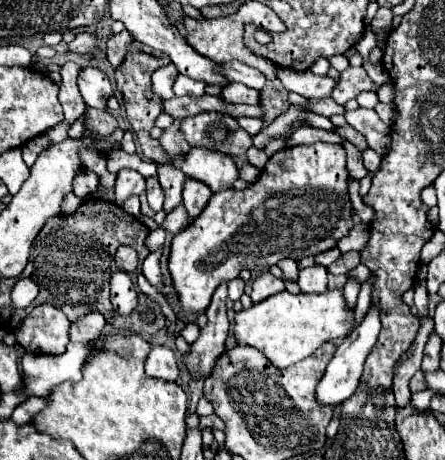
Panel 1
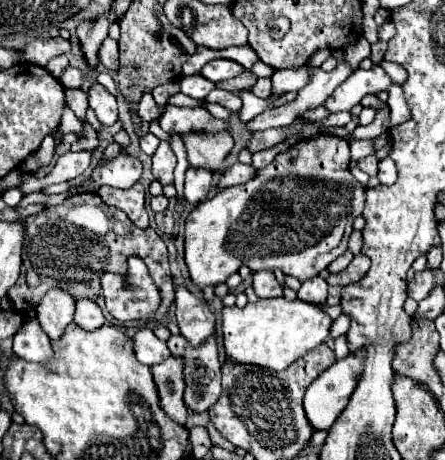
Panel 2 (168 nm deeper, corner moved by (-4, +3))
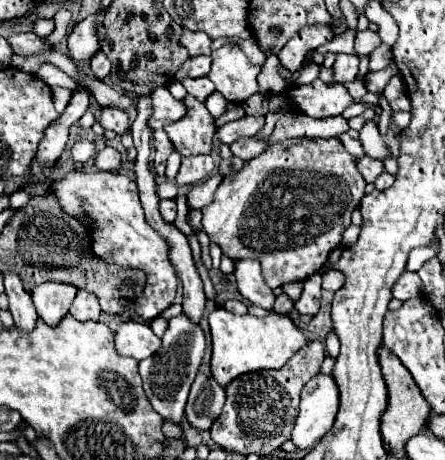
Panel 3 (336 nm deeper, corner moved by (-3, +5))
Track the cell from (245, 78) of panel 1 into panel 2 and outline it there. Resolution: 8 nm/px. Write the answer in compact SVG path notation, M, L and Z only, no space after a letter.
M216 59L216 61L210 61L206 63L206 67L202 67L202 77L218 83L218 81L224 81L228 77L236 77L244 71L242 65L234 63L234 61L228 61L228 59Z

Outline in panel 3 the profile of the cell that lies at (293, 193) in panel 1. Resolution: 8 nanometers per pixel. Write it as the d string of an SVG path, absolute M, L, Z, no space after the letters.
M337 137L281 141L271 145L261 157L247 161L239 173L223 177L213 203L203 207L203 229L211 243L219 245L229 259L257 259L271 289L293 281L305 281L317 273L327 263L329 253L341 245L341 235L351 225L351 213L359 207L365 185L353 157Z

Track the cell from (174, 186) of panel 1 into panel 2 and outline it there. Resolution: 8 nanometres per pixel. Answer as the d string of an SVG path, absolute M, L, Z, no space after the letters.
M160 141L156 153L152 155L152 173L154 179L162 185L168 185L174 181L174 167L176 167L176 155L170 149L166 141Z

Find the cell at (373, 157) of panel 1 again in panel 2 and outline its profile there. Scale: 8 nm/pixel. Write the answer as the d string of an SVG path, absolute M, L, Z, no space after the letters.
M384 157L378 165L378 179L382 185L394 185L396 181L396 167L390 157Z

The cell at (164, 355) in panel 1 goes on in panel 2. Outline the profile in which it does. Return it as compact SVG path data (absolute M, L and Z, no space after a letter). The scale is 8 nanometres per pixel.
M148 327L136 331L134 337L132 337L132 341L134 341L134 355L136 355L136 359L140 363L148 365L148 367L152 367L154 363L160 363L166 357L170 357L170 351L168 351L166 343L160 341L152 333L152 329L148 329Z

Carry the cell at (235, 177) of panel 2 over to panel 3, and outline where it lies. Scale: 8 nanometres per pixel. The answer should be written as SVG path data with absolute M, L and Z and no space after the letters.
M217 173L217 175L213 175L213 177L209 177L207 181L203 181L201 185L195 185L195 187L189 191L189 195L187 195L189 207L191 207L191 209L201 209L201 207L209 205L209 201L213 201L213 193L215 193L215 189L219 187L221 179L223 179L223 177Z

